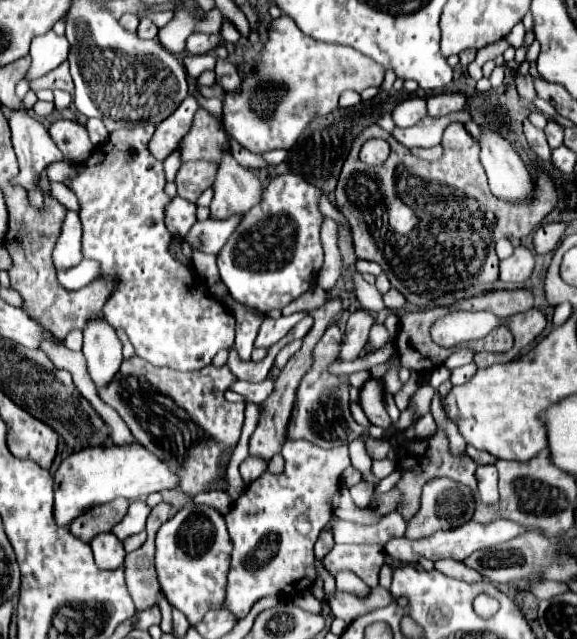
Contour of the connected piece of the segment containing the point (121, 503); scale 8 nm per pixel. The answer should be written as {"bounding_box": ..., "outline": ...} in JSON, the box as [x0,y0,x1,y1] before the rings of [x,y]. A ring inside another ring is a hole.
{"bounding_box":[70,499,130,543],"outline":[[[116,499],[114,503],[92,507],[90,511],[82,513],[80,517],[76,517],[70,523],[70,533],[74,537],[90,543],[94,535],[98,535],[102,531],[112,531],[112,527],[122,521],[122,517],[128,511],[128,503],[130,501],[126,501],[126,499]]]}

